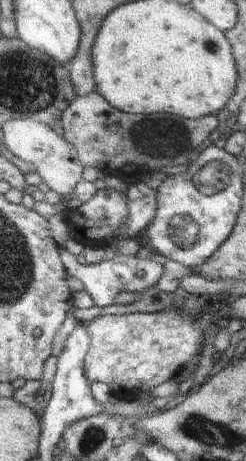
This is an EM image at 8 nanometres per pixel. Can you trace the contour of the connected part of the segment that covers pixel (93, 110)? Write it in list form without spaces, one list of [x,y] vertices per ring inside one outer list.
[[[98,92],[77,96],[62,115],[63,137],[76,147],[78,159],[85,168],[95,168],[107,174],[122,171],[124,167],[150,167],[160,169],[172,165],[188,165],[195,154],[209,141],[210,133],[222,125],[223,115],[206,115],[202,119],[189,120],[165,113],[129,114],[113,108]]]

